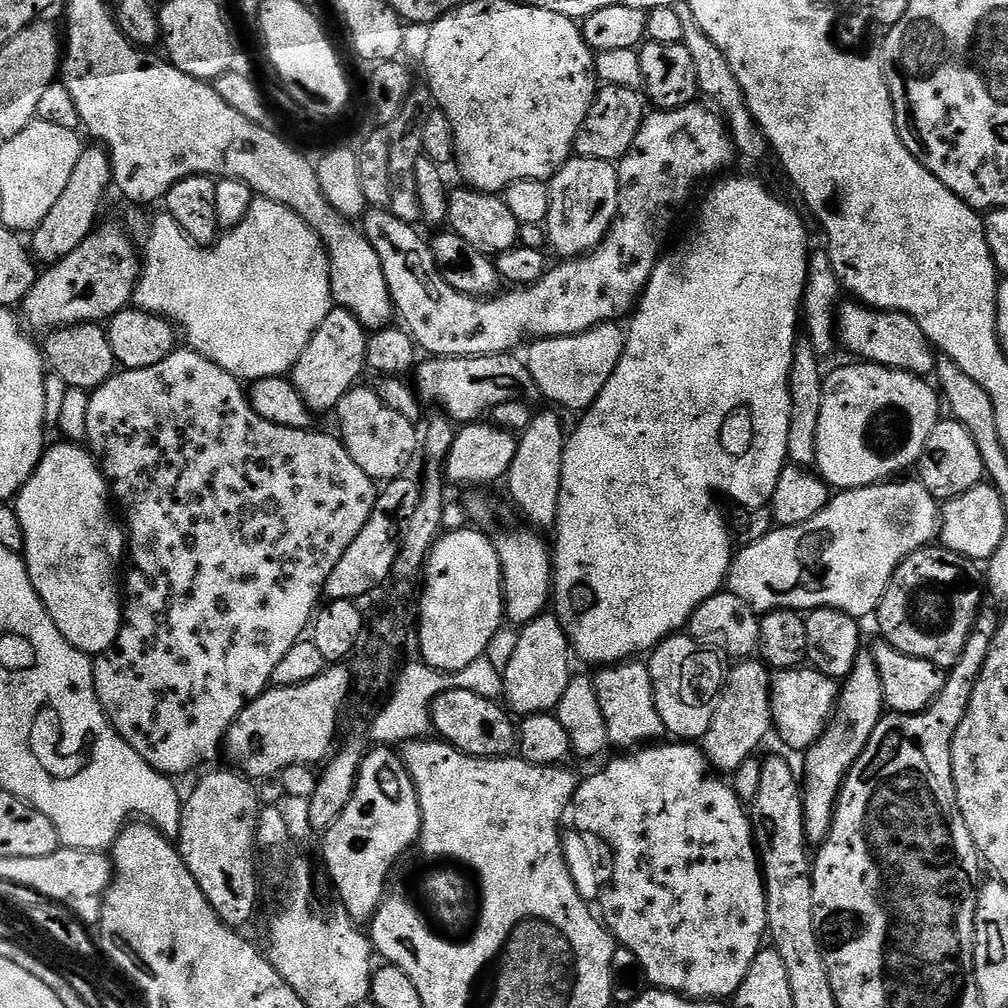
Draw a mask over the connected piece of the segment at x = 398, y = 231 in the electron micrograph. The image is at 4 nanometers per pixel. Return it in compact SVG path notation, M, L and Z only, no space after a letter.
M700 102L687 104L684 108L669 108L667 110L652 110L645 115L642 126L638 130L638 138L634 138L634 146L630 146L627 156L619 161L616 173L618 174L618 186L620 187L620 197L618 198L618 210L616 211L616 221L610 226L610 230L606 234L606 238L600 243L600 247L588 253L586 256L577 256L575 258L564 258L559 262L553 263L545 272L542 279L537 284L529 284L521 287L519 290L508 290L505 296L501 294L493 295L491 298L477 298L467 296L461 292L456 292L454 286L450 286L450 282L446 282L446 278L442 278L442 274L438 270L438 266L434 262L434 254L432 253L429 241L423 240L418 233L415 232L413 225L400 218L396 218L394 214L388 213L384 209L373 207L371 210L365 211L362 217L362 231L365 238L370 242L370 246L374 246L374 250L378 254L378 258L382 262L382 270L386 274L386 286L392 295L392 307L395 315L400 316L403 327L412 335L413 340L421 349L428 351L429 357L438 356L502 356L516 350L516 347L526 341L532 342L541 337L558 337L558 336L576 336L582 335L584 332L598 327L600 324L619 321L619 316L625 318L633 315L634 309L639 305L641 296L644 295L644 288L650 282L652 272L656 268L658 257L665 251L664 239L668 236L668 231L672 228L672 223L676 220L676 211L687 202L692 196L692 187L699 182L703 176L712 176L715 172L720 172L723 168L728 168L732 164L732 159L737 159L738 153L732 145L732 137L728 135L728 125L725 124L723 116L711 107L705 106Z

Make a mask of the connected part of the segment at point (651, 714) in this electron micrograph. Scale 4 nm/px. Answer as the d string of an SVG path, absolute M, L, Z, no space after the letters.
M633 658L627 662L610 664L595 673L598 706L602 706L602 718L606 718L608 743L616 750L635 750L651 745L665 735L666 729L656 709L654 682L647 663Z

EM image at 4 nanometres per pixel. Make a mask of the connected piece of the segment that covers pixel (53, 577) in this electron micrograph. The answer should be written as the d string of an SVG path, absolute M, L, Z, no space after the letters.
M59 443L45 451L34 474L14 501L24 531L22 555L28 565L30 582L34 582L38 598L42 598L50 618L54 618L54 626L62 630L62 638L95 658L101 652L115 649L120 627L124 624L122 569L126 564L126 532L121 521L112 520L108 513L110 489L97 457L79 443Z

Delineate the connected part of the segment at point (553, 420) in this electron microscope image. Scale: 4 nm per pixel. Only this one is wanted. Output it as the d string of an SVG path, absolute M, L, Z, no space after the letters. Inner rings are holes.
M548 408L542 412L537 411L531 420L530 426L521 433L517 441L514 462L506 477L506 485L513 500L520 506L523 514L533 529L543 533L551 533L556 526L557 506L560 505L561 482L562 482L562 458L565 457L565 446L567 444L566 428L562 426L562 422L555 409Z

